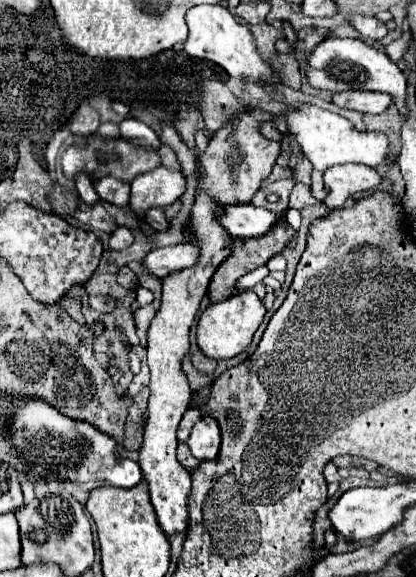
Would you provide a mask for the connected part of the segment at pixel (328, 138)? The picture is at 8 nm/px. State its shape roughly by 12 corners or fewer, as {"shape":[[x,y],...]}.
{"shape":[[302,103],[288,131],[312,163],[312,193],[327,196],[336,163],[388,165],[396,157],[378,131]]}

